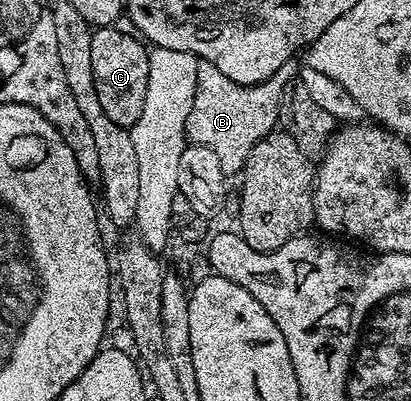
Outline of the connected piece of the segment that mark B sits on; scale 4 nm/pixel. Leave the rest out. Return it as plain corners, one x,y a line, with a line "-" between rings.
295,59
282,62
282,66
278,66
270,78
257,84
239,84
230,82
230,78
226,78
226,74
222,74
210,62
200,60
196,66
194,102
186,118
184,135
187,143
214,150
224,177
239,177
252,147
277,127
282,94
286,86
297,79
296,63

